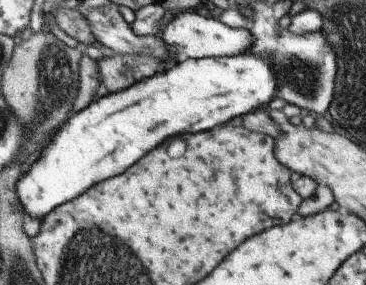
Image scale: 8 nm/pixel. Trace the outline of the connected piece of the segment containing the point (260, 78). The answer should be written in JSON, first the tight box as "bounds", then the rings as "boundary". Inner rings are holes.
{"bounds":[16,54,278,221],"boundary":[[[240,54],[180,61],[152,79],[140,80],[136,87],[116,95],[106,95],[76,113],[20,178],[16,186],[19,203],[28,218],[42,221],[58,206],[80,197],[96,183],[124,173],[166,139],[210,131],[234,117],[268,109],[268,103],[278,95],[275,65],[263,56]]]}

